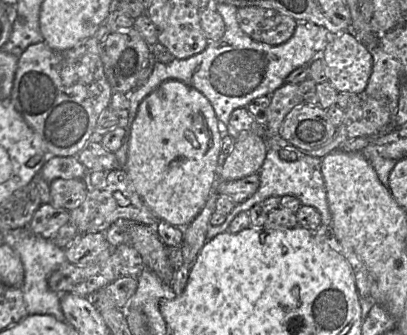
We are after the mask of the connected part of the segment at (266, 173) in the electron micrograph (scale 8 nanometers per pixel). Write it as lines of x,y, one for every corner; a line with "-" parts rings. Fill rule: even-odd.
269,148
266,158
257,173
260,179
258,190
250,198
236,204
221,225
211,226
209,224
206,232
206,241
213,239
218,234
226,232
234,217
241,212
249,212
254,205
260,204
269,197
295,196
302,205
312,206
319,212
323,225
331,225
332,216
329,210
325,182
321,171
321,161
322,159
318,157
302,155
296,161
288,162
279,157
278,149

